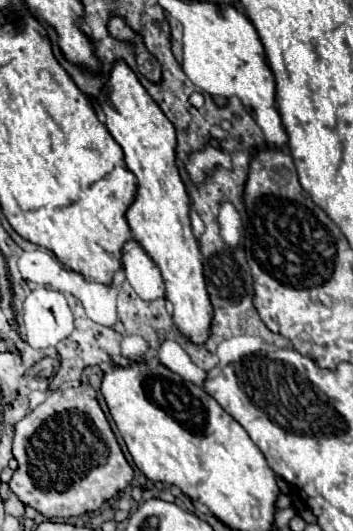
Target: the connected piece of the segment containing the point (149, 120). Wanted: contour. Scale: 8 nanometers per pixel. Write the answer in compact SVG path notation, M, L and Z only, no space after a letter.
M117 59L113 63L97 101L105 113L105 125L109 133L123 147L127 169L137 177L135 201L127 209L127 223L133 233L133 239L139 241L141 247L151 255L151 259L157 263L165 279L165 297L173 303L173 321L177 329L191 341L203 343L203 339L207 339L213 311L211 311L211 301L209 301L205 279L203 279L203 255L199 251L199 243L189 223L189 195L175 167L175 129L171 127L171 121L163 115L159 105L145 91L145 87L139 83L133 69L123 59Z

